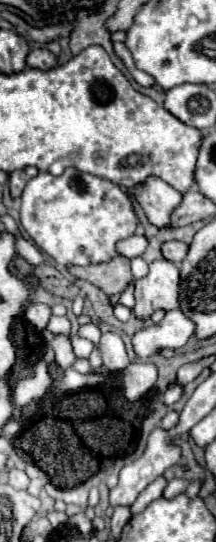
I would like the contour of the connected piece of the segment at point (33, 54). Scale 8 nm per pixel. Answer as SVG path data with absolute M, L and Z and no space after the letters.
M34 48L26 56L26 64L38 70L50 70L56 66L56 56L48 48Z

